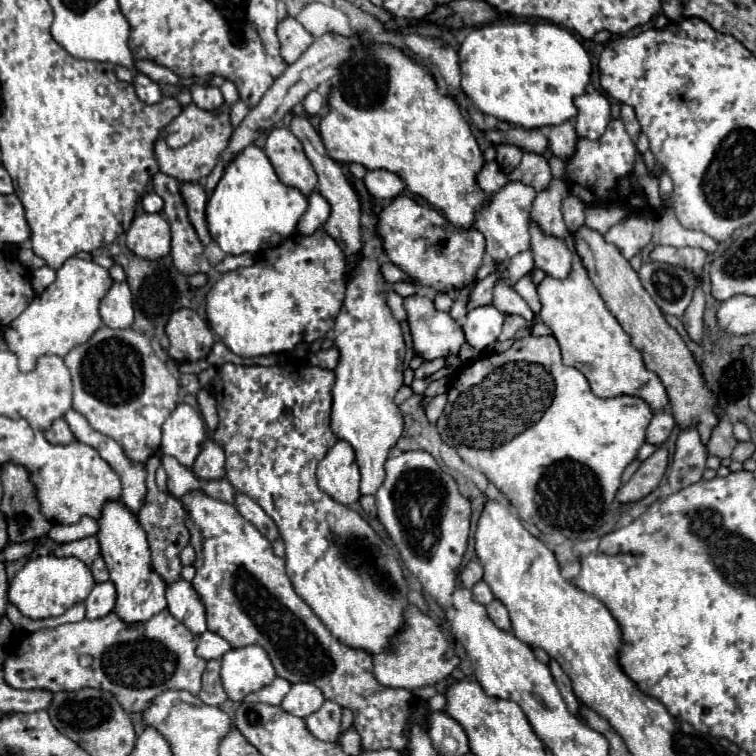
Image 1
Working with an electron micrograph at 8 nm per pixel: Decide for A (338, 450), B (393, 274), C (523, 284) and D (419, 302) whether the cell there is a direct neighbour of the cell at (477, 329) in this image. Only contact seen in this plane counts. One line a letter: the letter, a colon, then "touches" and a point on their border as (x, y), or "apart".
A: apart
B: apart
C: apart
D: touches (463, 333)

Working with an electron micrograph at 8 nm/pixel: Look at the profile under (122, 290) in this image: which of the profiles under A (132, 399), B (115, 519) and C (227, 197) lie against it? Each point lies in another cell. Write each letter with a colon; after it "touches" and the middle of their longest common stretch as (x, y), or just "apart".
A: touches (116, 328)
B: apart
C: apart

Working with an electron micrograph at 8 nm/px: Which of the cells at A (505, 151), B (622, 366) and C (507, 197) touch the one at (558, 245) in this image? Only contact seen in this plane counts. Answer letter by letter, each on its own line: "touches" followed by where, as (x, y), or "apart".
A: apart
B: touches (569, 272)
C: touches (529, 235)

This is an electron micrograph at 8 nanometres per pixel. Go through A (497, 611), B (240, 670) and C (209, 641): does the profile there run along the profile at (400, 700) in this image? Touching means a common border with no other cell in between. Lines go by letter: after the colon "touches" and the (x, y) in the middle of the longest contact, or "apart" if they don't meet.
A: apart
B: touches (265, 653)
C: touches (221, 637)

